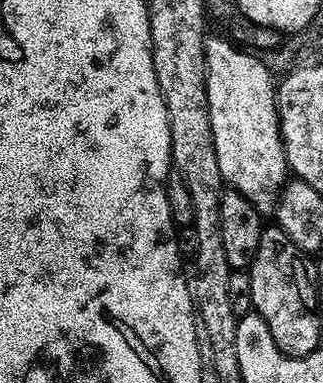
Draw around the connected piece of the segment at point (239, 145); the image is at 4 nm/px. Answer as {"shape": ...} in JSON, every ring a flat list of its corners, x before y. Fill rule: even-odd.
{"shape":[[226,37,204,42,207,62,207,108,213,129,217,165,224,184,241,193,260,213,271,213,284,183,289,179,287,158,279,136,279,114,275,112,276,80,258,54]]}

